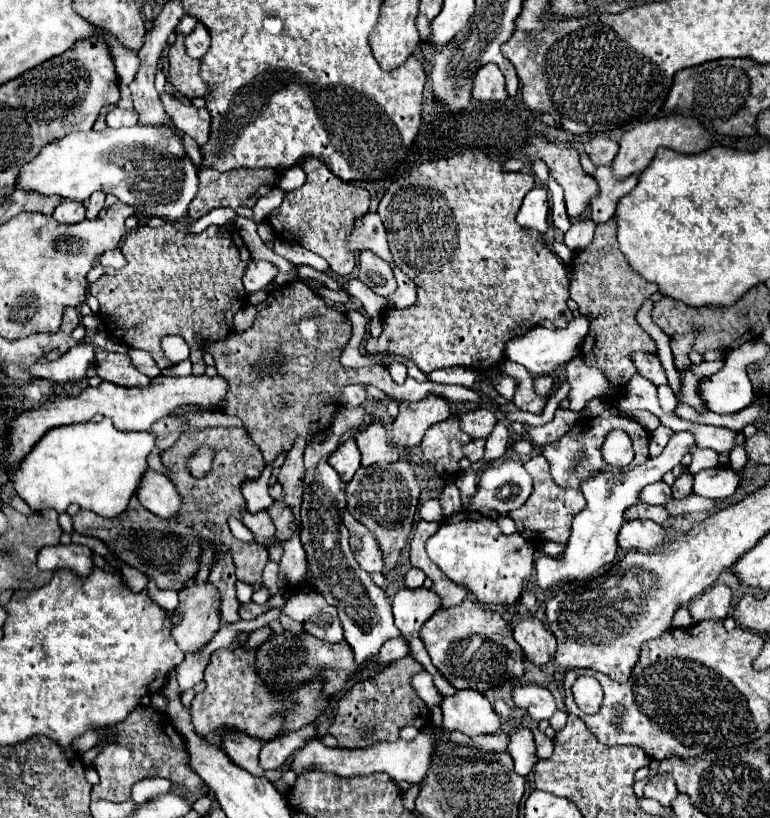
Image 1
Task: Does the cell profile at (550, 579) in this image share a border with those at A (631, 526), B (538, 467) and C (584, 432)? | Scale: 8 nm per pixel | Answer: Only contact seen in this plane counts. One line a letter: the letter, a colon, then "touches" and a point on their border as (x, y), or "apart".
A: touches (618, 532)
B: touches (575, 515)
C: touches (597, 471)

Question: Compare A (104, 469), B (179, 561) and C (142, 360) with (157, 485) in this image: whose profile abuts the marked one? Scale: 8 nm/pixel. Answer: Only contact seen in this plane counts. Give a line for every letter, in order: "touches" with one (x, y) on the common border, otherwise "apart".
A: touches (140, 481)
B: touches (158, 515)
C: apart

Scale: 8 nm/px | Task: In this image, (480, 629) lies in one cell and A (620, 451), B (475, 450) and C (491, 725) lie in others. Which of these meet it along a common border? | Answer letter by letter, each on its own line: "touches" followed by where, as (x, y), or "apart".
A: apart
B: apart
C: touches (471, 689)

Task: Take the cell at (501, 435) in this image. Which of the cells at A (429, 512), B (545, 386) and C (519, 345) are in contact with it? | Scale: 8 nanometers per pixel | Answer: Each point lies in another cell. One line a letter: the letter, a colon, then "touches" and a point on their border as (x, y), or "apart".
A: apart
B: apart
C: apart

